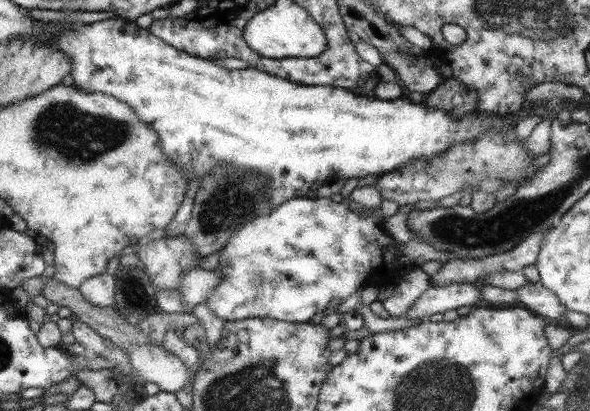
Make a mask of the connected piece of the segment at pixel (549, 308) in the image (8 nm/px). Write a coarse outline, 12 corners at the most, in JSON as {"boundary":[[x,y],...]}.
{"boundary":[[540,282],[514,292],[518,306],[546,322],[564,320],[568,308]]}

